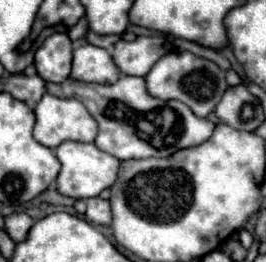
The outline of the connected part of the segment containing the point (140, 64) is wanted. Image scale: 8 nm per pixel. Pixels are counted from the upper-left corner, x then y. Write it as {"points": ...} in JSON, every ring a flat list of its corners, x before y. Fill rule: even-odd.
{"points":[[137,36,133,42,119,40,113,46,113,60,127,76,145,76,151,66,173,50,173,40,167,36]]}

